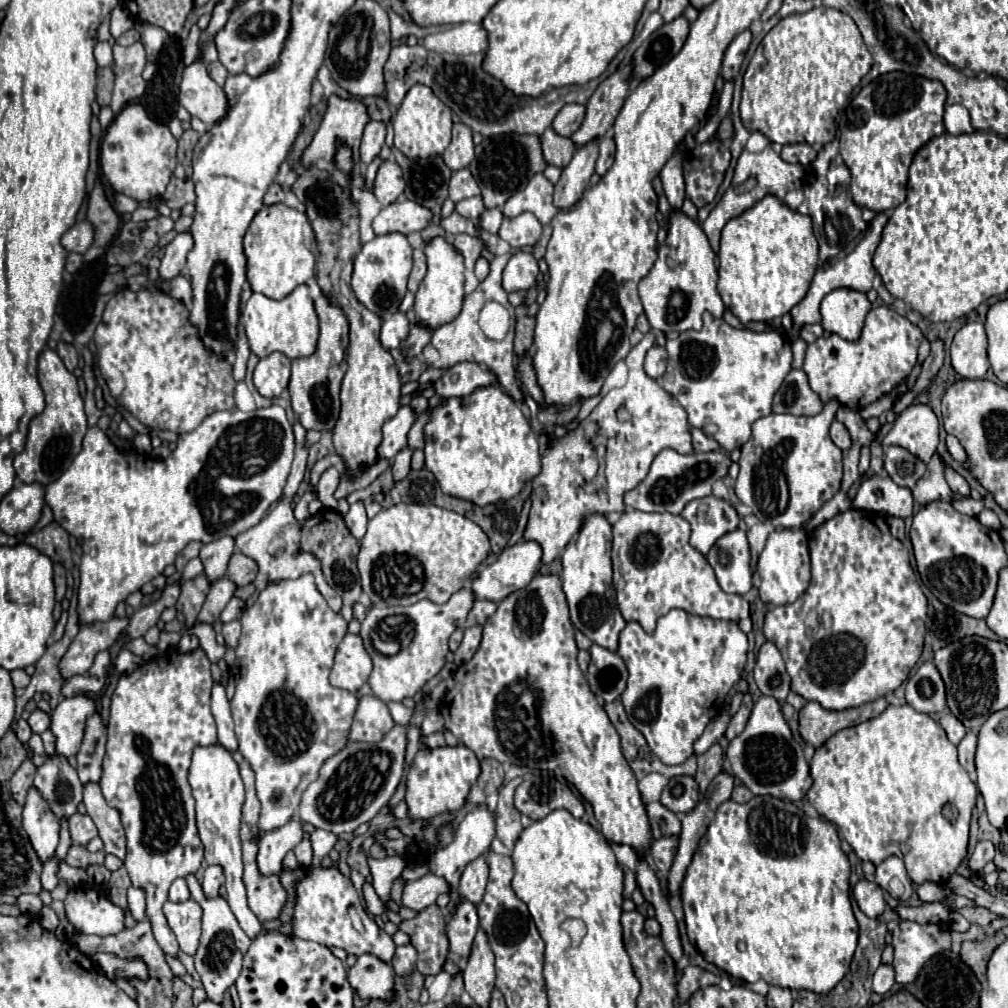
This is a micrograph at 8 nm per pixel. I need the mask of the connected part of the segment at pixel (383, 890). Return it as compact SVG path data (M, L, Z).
M368 857L368 865L370 865L370 873L374 877L372 885L378 893L378 897L382 901L386 901L390 897L390 887L392 887L392 881L400 875L400 869L396 867L404 867L406 861L402 857L386 857L386 859L372 859Z

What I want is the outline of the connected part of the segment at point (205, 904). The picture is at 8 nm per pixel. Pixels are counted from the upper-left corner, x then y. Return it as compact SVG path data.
M194 875L192 877L184 877L184 879L188 883L192 899L198 901L202 911L204 911L204 917L202 917L202 937L200 937L200 947L198 947L198 951L194 955L194 965L196 965L196 971L200 973L200 977L202 977L202 985L204 985L204 989L208 993L208 999L216 1001L220 1005L224 991L230 985L234 985L236 977L240 975L242 959L244 959L244 955L246 955L246 951L248 951L252 941L240 929L240 925L238 925L234 913L230 911L226 899L222 899L222 897L208 899Z

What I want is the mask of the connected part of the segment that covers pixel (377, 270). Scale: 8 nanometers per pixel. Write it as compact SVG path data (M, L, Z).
M402 233L376 235L372 241L364 243L354 259L352 289L362 305L366 305L376 315L390 317L398 311L398 305L406 293L406 281L412 271L412 247Z

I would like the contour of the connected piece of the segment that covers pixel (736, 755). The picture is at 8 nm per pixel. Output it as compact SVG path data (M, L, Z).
M762 695L758 699L744 731L728 743L726 759L730 763L732 775L738 777L754 795L772 795L780 799L800 801L806 797L806 791L812 785L810 767L804 759L802 747L784 721L778 701L768 695Z

